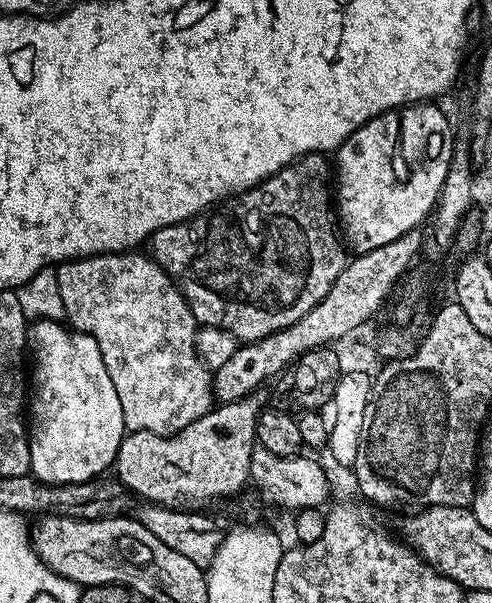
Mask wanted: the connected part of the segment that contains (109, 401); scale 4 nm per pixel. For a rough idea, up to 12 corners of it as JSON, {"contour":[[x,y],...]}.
{"contour":[[26,333],[30,474],[97,480],[128,432],[100,345]]}

